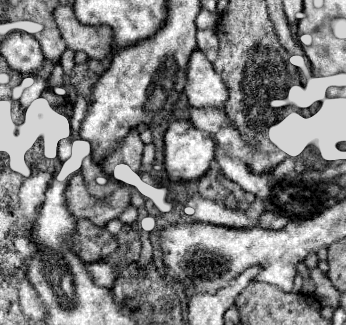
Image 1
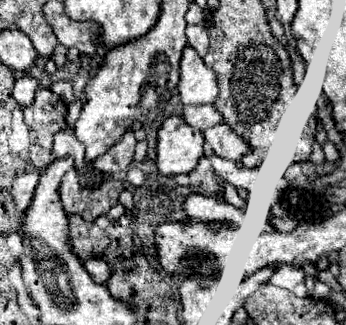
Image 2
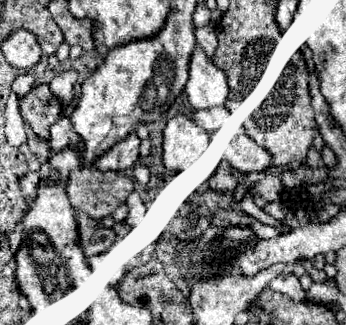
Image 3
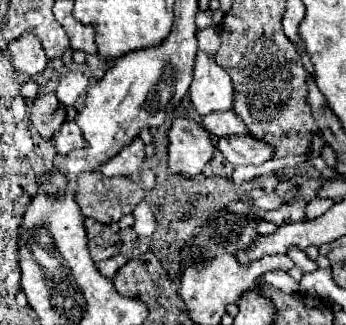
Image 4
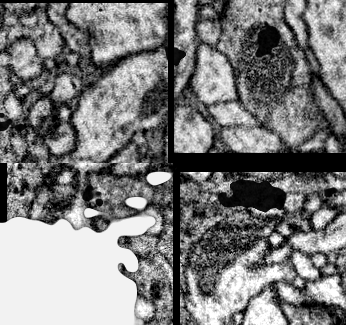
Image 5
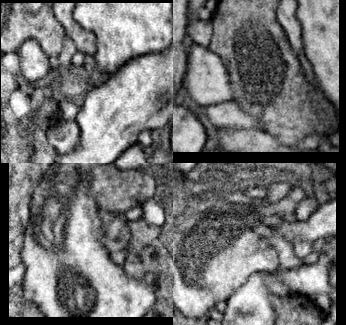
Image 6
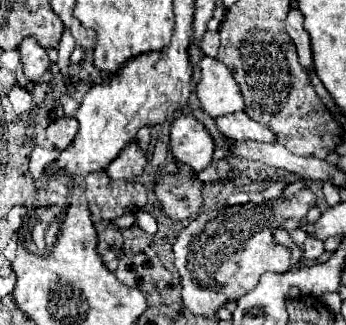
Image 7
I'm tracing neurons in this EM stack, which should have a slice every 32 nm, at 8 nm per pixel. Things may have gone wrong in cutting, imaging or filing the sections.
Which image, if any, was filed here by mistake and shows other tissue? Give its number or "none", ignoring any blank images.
none

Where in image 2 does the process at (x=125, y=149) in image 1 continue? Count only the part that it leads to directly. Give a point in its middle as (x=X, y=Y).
(x=119, y=159)

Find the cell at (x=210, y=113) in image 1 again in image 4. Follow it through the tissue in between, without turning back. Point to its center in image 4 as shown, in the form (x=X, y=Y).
(x=219, y=124)

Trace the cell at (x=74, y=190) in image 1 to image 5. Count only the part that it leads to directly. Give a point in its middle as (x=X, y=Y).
(x=111, y=199)

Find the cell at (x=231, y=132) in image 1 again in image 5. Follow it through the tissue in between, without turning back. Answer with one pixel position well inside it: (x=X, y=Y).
(x=244, y=142)

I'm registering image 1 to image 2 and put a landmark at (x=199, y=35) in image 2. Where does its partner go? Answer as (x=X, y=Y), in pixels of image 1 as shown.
(x=209, y=39)

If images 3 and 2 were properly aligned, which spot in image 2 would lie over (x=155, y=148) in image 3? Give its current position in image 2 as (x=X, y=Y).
(x=151, y=149)

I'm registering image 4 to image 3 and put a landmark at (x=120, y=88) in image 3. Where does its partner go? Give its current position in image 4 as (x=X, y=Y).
(x=125, y=93)

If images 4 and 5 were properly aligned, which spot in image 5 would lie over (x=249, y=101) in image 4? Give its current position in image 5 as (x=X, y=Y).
(x=250, y=91)

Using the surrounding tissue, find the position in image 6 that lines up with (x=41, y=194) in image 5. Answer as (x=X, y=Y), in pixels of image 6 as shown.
(x=42, y=186)

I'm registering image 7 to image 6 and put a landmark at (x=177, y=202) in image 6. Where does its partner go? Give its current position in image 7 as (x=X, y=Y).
(x=187, y=203)

